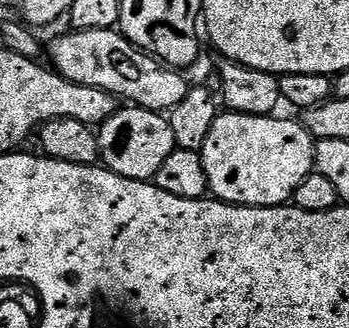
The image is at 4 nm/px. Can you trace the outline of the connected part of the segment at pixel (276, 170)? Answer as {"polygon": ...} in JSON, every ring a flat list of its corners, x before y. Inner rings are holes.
{"polygon":[[226,110,212,122,201,154,209,191,222,203,277,208,293,201,296,186,315,171,316,141,309,130,297,119,276,119,273,115,245,116]]}

